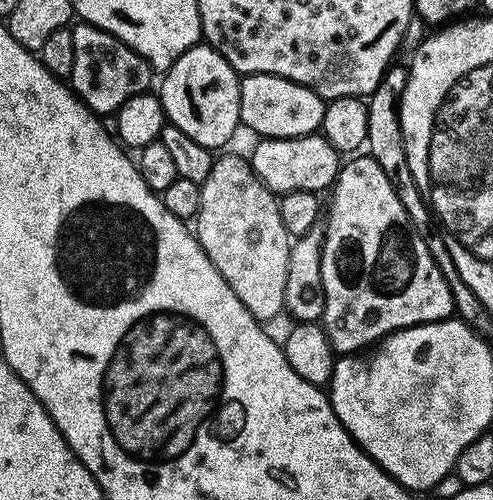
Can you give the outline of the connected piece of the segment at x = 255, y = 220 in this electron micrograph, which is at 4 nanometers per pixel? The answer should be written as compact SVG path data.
M225 154L214 157L207 180L201 183L201 207L195 219L197 242L203 252L215 264L215 268L231 284L231 292L243 300L243 304L258 320L273 318L285 310L285 284L289 279L289 247L291 236L283 228L279 216L278 199L273 191L262 183L252 168L248 157Z

